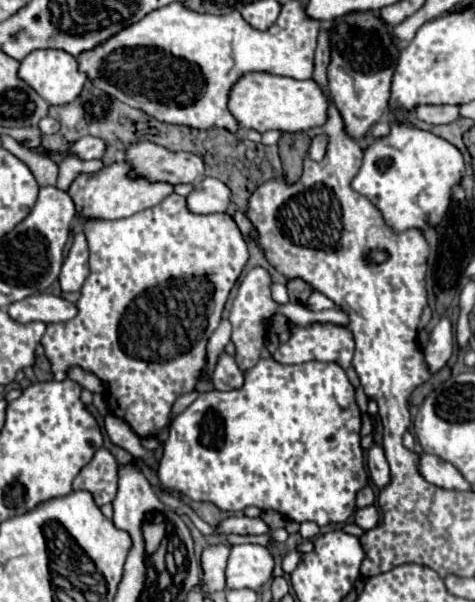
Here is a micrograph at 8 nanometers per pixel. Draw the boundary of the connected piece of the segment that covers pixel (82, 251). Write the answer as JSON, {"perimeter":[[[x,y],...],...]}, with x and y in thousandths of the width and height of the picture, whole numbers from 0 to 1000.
{"perimeter":[[[164,387],[164,390],[156,390],[143,424],[139,424],[139,434],[131,440],[131,453],[126,453],[131,483],[168,483],[185,453],[189,453],[189,447],[185,447],[185,400],[181,400],[177,387]]]}

